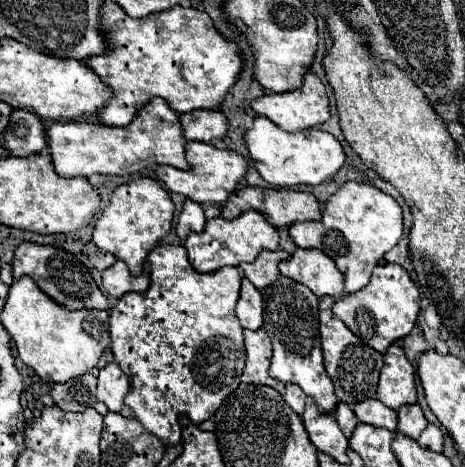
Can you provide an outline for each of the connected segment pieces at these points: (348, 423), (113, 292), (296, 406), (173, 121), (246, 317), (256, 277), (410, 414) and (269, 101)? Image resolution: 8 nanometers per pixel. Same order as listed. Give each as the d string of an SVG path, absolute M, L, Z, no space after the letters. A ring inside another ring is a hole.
M339 401L337 407L335 407L335 419L337 419L341 431L343 431L347 437L351 437L355 425L357 425L357 417L353 415L353 409L351 409L347 403L341 403L341 401Z
M117 261L115 265L111 265L109 269L103 271L103 287L115 299L119 299L121 295L131 293L131 291L143 293L149 287L149 273L145 271L145 273L135 277L135 275L129 273L125 263Z
M287 385L287 391L285 391L285 401L287 401L287 405L295 411L295 413L303 413L303 407L305 407L305 393L297 387L297 385Z
M155 97L149 105L145 105L127 127L59 121L49 125L47 141L51 145L51 159L61 177L89 177L93 173L133 175L147 165L173 165L177 169L189 167L185 159L187 141L183 137L179 113L173 111L169 103L165 103L165 99L161 97Z
M243 279L243 287L241 287L241 295L237 301L237 317L241 321L241 325L245 329L259 329L263 323L261 317L261 293L247 281Z
M283 249L277 251L261 251L259 257L253 263L241 263L241 271L243 275L257 287L263 289L269 283L273 283L279 277L279 269L277 263L281 259L289 259L289 253Z
M417 403L401 405L397 415L399 415L397 431L401 431L403 435L407 435L411 439L417 439L421 435L421 431L427 427L427 419L425 419L425 415Z
M315 73L305 75L305 81L303 81L301 89L295 89L295 91L289 91L289 93L267 93L267 95L255 99L251 103L251 107L253 107L253 111L257 115L267 117L277 127L281 127L283 131L289 131L289 133L321 125L321 123L325 123L329 119L327 91L325 91L325 85L321 83L321 79Z

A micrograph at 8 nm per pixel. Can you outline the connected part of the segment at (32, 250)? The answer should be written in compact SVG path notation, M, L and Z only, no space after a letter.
M23 241L15 249L13 277L19 279L23 275L29 275L41 287L41 291L45 291L51 299L65 305L67 309L105 309L105 311L111 309L111 301L101 293L101 289L97 287L89 269L73 253L69 253L61 247Z

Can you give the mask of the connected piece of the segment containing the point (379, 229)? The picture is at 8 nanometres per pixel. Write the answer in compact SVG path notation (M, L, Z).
M349 181L329 197L321 221L293 223L289 235L297 247L317 247L329 255L345 275L345 293L355 293L369 283L371 271L403 235L403 211L399 203L377 187Z

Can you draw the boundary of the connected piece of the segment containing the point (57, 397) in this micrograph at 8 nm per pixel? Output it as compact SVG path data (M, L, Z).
M85 373L77 379L69 379L69 383L55 383L49 395L55 405L65 411L85 411L97 403L95 389L97 377L93 373Z

